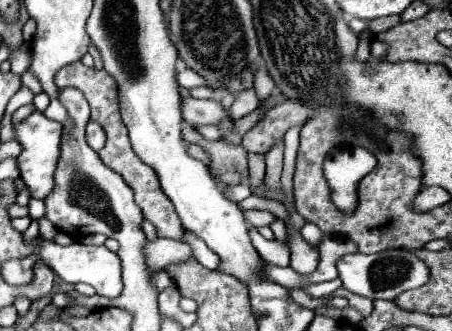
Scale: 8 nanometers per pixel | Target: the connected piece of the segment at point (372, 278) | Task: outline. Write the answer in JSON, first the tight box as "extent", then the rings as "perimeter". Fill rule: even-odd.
{"extent":[337,250,429,300],"perimeter":[[[383,250],[377,254],[347,254],[343,258],[337,260],[337,270],[339,270],[339,278],[343,282],[343,288],[351,290],[353,294],[359,296],[367,296],[371,300],[375,298],[383,298],[383,300],[395,300],[401,292],[405,290],[413,290],[419,288],[423,282],[429,280],[429,272],[427,266],[413,256],[407,250]]]}

